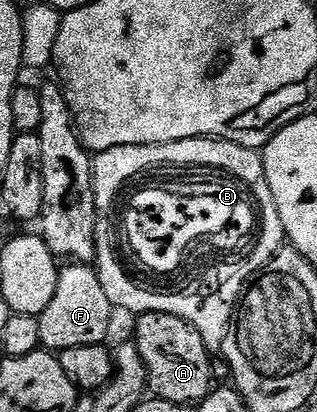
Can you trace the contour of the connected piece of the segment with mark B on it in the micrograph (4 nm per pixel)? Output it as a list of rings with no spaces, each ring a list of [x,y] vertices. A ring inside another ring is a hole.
[[[200,138],[198,140],[178,140],[172,144],[138,144],[137,146],[117,146],[113,150],[105,150],[98,153],[94,157],[93,167],[95,169],[95,259],[93,261],[94,267],[99,274],[99,281],[101,287],[105,290],[105,294],[109,297],[112,309],[119,310],[124,308],[127,312],[135,312],[134,314],[142,314],[144,312],[168,312],[173,314],[177,318],[181,318],[185,322],[189,322],[197,330],[197,334],[201,334],[201,338],[205,342],[208,352],[215,354],[222,349],[225,342],[225,334],[229,334],[229,322],[231,321],[231,315],[235,313],[235,305],[239,303],[239,293],[243,291],[248,280],[255,275],[259,269],[264,268],[268,262],[273,259],[275,253],[279,251],[281,245],[284,243],[285,237],[283,235],[283,227],[281,226],[281,218],[277,214],[277,206],[273,202],[273,194],[269,190],[267,185],[267,179],[265,178],[265,170],[263,169],[262,155],[256,149],[246,148],[240,144],[234,144],[228,140],[216,140],[214,138]],[[161,198],[181,198],[181,200],[205,200],[205,210],[207,212],[199,212],[199,218],[203,214],[203,220],[179,220],[179,222],[167,222],[163,220],[163,216],[159,216],[161,212],[157,210],[157,216],[153,216],[151,224],[153,226],[199,226],[199,232],[197,236],[193,236],[191,240],[187,240],[187,246],[179,246],[179,248],[159,248],[157,252],[163,254],[163,258],[157,258],[159,264],[163,266],[153,266],[153,268],[147,268],[145,264],[149,264],[151,258],[135,258],[133,256],[133,250],[131,246],[123,244],[125,242],[125,230],[123,234],[121,232],[109,232],[109,224],[117,224],[117,216],[127,216],[127,228],[129,228],[129,214],[133,208],[147,208],[147,210],[153,210],[153,208],[161,208]]]

